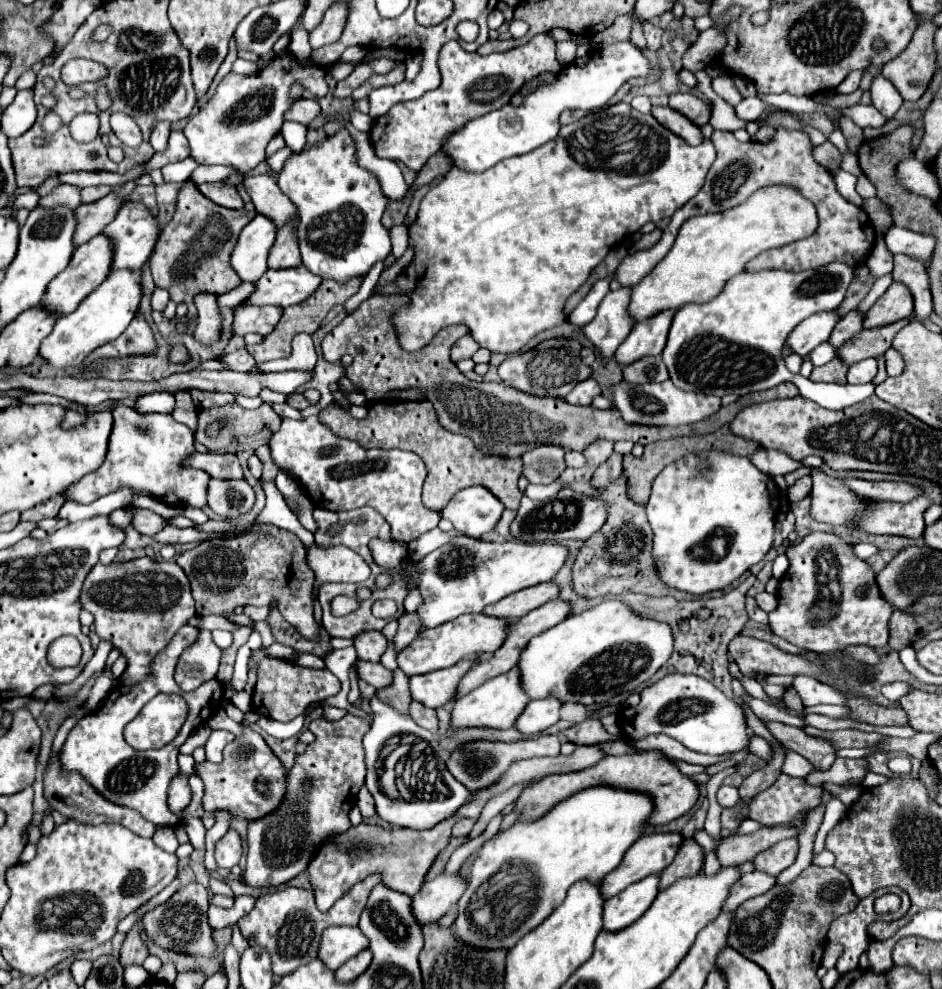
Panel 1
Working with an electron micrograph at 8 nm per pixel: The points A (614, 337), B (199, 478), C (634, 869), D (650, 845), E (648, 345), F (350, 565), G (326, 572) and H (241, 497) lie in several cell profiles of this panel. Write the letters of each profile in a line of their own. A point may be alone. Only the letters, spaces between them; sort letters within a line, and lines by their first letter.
A
B
C D
E
F G
H

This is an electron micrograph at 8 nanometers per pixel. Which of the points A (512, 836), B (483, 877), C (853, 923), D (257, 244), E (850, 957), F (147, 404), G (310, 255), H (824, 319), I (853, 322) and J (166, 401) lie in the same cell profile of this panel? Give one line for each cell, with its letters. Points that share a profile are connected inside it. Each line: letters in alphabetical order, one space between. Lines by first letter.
A B
C E
D
F J
G
H
I

